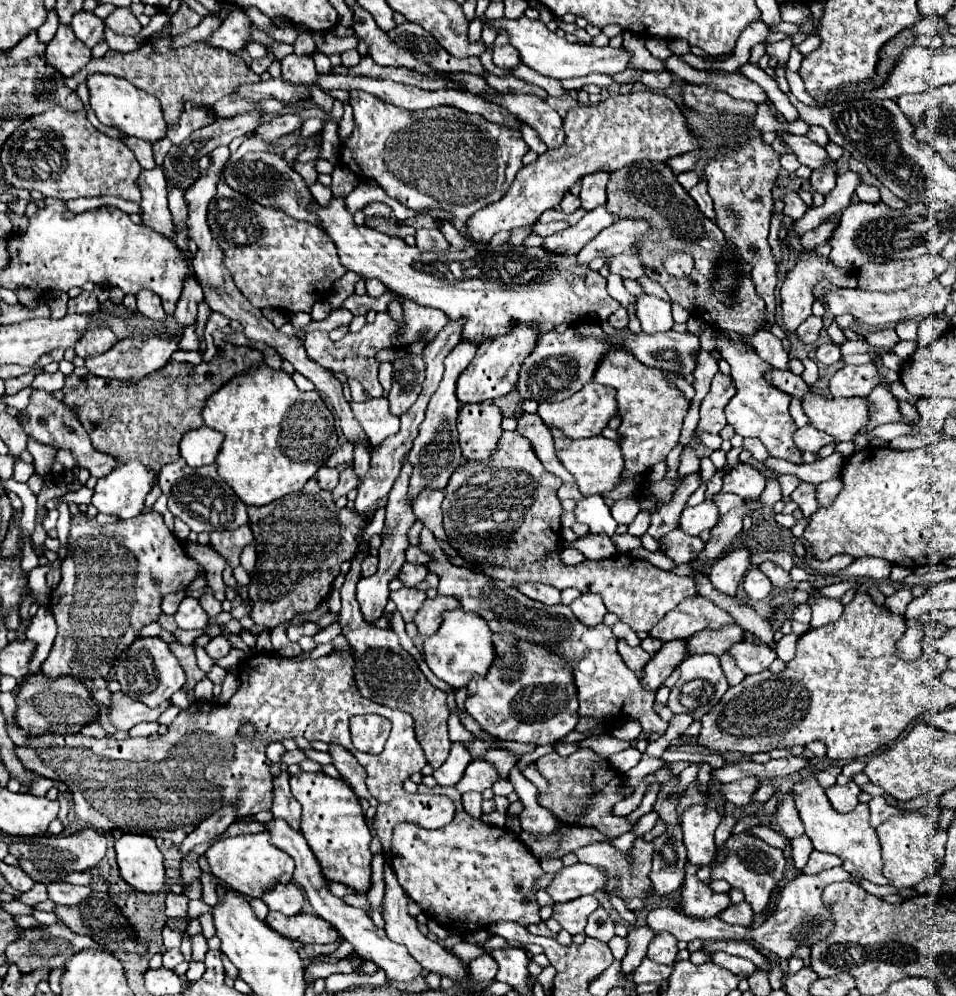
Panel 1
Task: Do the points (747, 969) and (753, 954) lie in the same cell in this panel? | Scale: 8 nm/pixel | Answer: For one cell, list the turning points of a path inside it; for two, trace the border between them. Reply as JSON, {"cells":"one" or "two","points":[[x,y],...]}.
{"cells":"two","points":[[712,953],[726,952],[730,955],[745,957],[750,959],[757,968]]}

